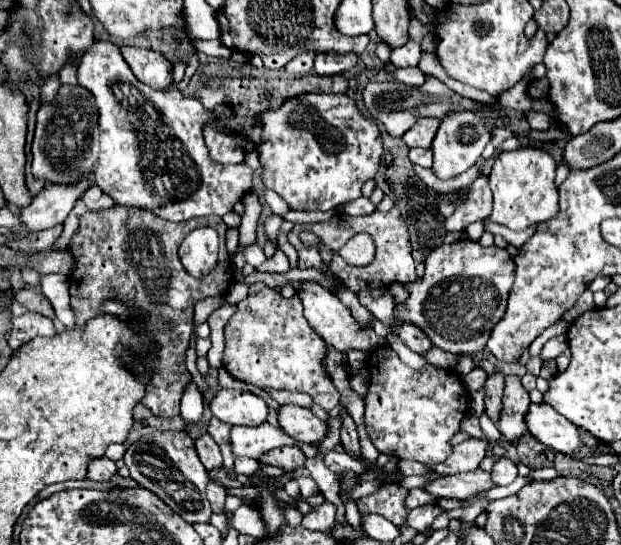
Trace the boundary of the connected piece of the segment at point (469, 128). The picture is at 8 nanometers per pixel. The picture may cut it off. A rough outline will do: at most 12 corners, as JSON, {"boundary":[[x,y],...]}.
{"boundary":[[470,111],[448,113],[432,141],[440,179],[470,169],[490,141]]}

